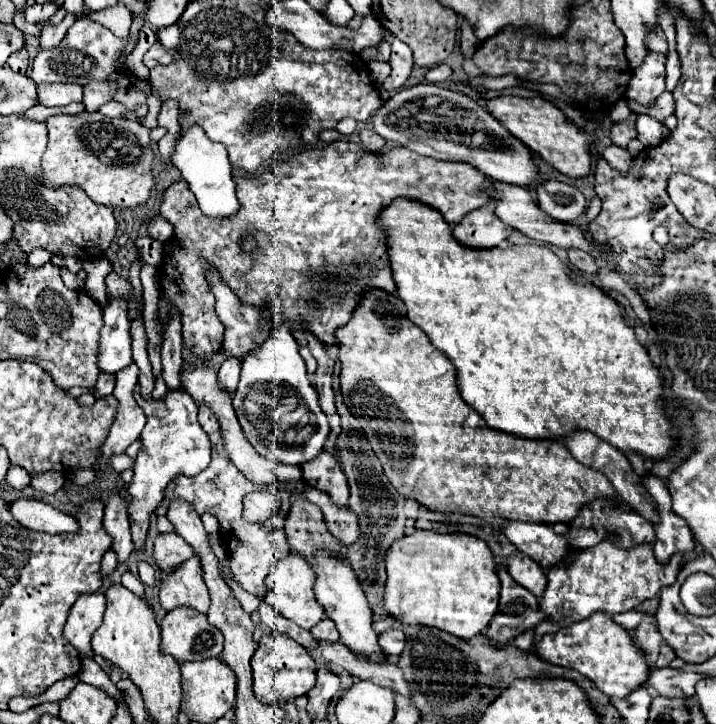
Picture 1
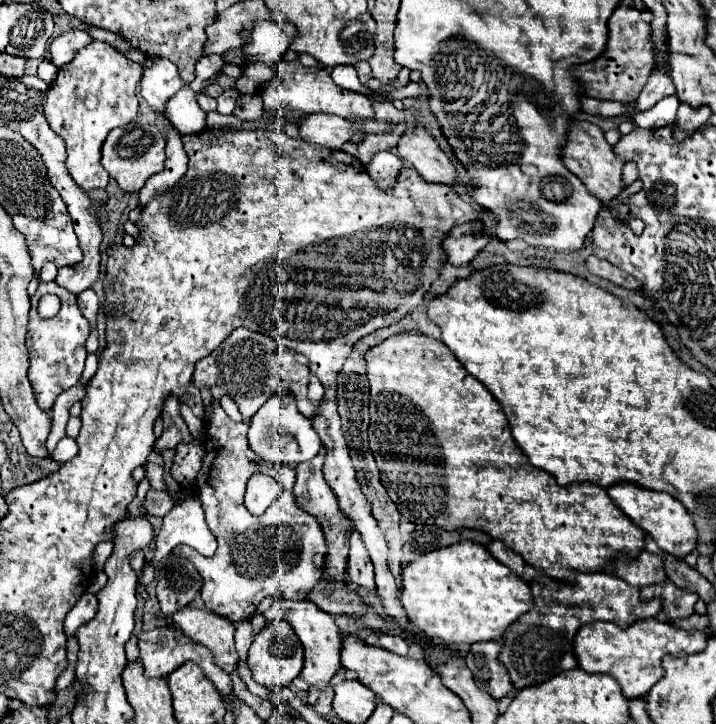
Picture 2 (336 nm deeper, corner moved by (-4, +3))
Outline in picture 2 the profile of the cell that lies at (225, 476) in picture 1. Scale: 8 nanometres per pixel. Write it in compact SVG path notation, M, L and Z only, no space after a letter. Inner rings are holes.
M212 399L212 409L204 419L206 425L206 435L210 435L208 439L204 439L204 457L202 457L202 466L196 477L196 487L198 495L202 501L202 509L206 515L206 523L210 527L210 531L216 535L218 539L218 549L212 557L204 557L198 551L194 551L188 545L180 545L178 549L174 549L178 555L182 555L184 559L192 561L194 567L198 569L198 573L204 579L202 585L202 599L206 603L206 607L222 617L226 617L232 623L238 621L246 621L252 617L252 613L256 611L256 605L272 595L272 597L286 597L286 599L304 599L312 587L322 579L324 573L324 561L326 561L326 539L324 539L324 531L320 529L320 523L316 521L316 517L312 517L310 513L304 513L304 509L300 509L296 505L296 499L292 497L292 485L296 479L294 467L290 465L280 465L280 463L268 463L256 457L256 453L250 451L250 447L244 445L236 445L234 435L246 435L248 433L248 423L244 421L234 421L226 415L226 411L220 407L220 401ZM250 473L266 473L270 477L274 477L280 485L282 485L282 493L280 497L268 507L268 511L262 517L252 517L248 513L248 509L244 507L244 487L242 481L246 481L250 477Z

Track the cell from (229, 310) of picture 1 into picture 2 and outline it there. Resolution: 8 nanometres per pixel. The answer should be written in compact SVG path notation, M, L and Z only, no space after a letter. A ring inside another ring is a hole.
M236 329L226 341L222 341L218 349L198 361L192 381L198 389L208 385L214 399L230 395L238 403L244 421L250 421L252 415L266 403L272 393L294 393L300 413L304 417L312 417L318 411L318 405L310 405L306 399L306 387L310 381L308 367L300 365L290 349L284 347L284 353L278 351L280 343L274 337L248 329Z

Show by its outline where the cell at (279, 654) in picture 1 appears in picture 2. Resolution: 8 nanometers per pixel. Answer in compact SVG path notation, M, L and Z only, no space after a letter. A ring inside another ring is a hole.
M282 619L272 621L254 637L254 643L248 653L248 667L252 669L252 677L256 683L270 687L270 689L290 685L300 675L302 665L304 665L302 645L300 645L294 629L286 621L282 621Z

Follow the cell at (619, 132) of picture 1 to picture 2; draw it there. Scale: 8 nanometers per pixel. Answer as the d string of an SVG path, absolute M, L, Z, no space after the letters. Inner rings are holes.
M656 67L636 99L636 109L646 111L646 109L654 107L660 99L674 95L674 93L676 93L676 89L672 85L672 79L668 77L668 67Z

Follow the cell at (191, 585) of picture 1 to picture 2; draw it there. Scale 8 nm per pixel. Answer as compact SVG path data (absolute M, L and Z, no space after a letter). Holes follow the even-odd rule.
M186 605L172 615L172 623L180 627L190 639L206 645L214 653L214 661L226 673L232 673L238 665L238 653L234 649L236 627L216 613L208 613L200 607Z

